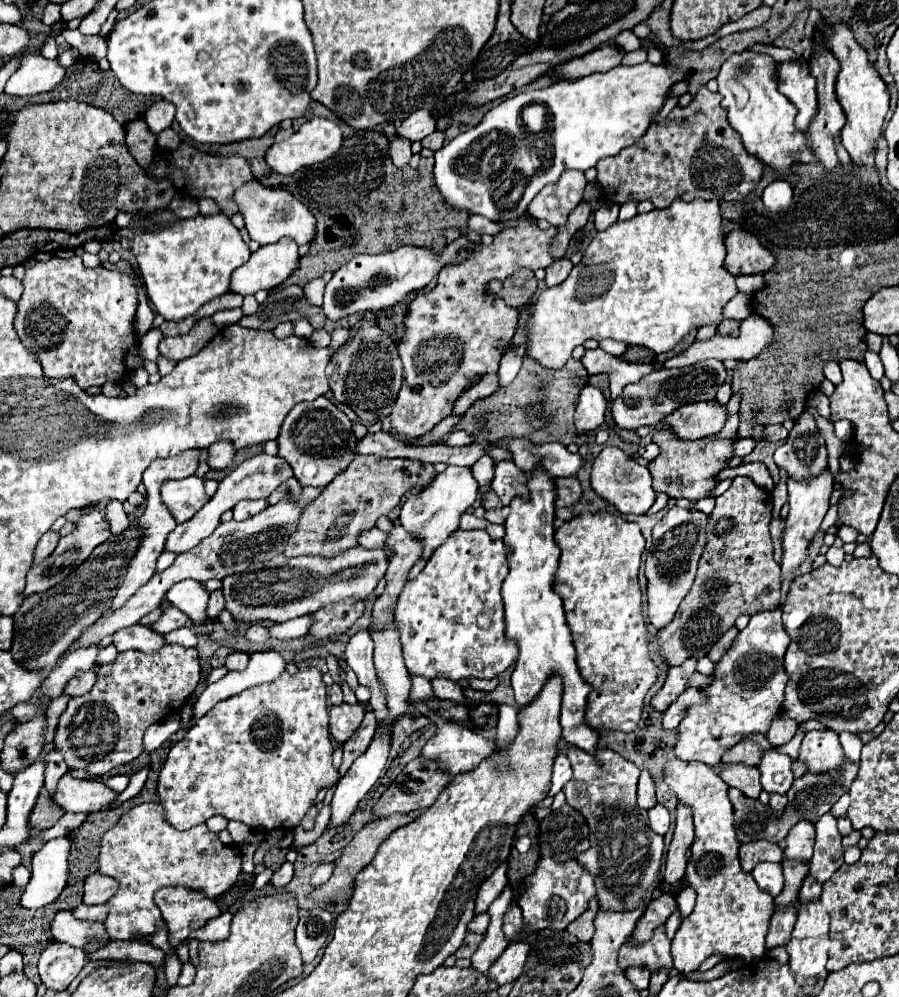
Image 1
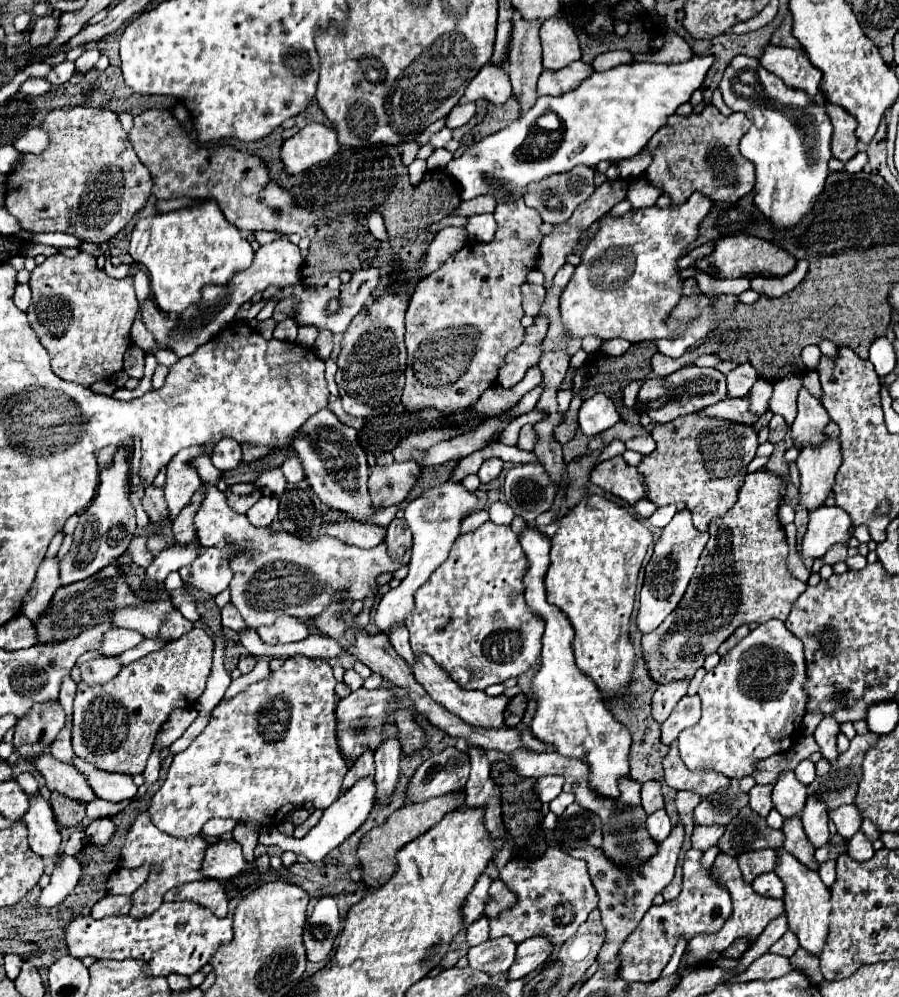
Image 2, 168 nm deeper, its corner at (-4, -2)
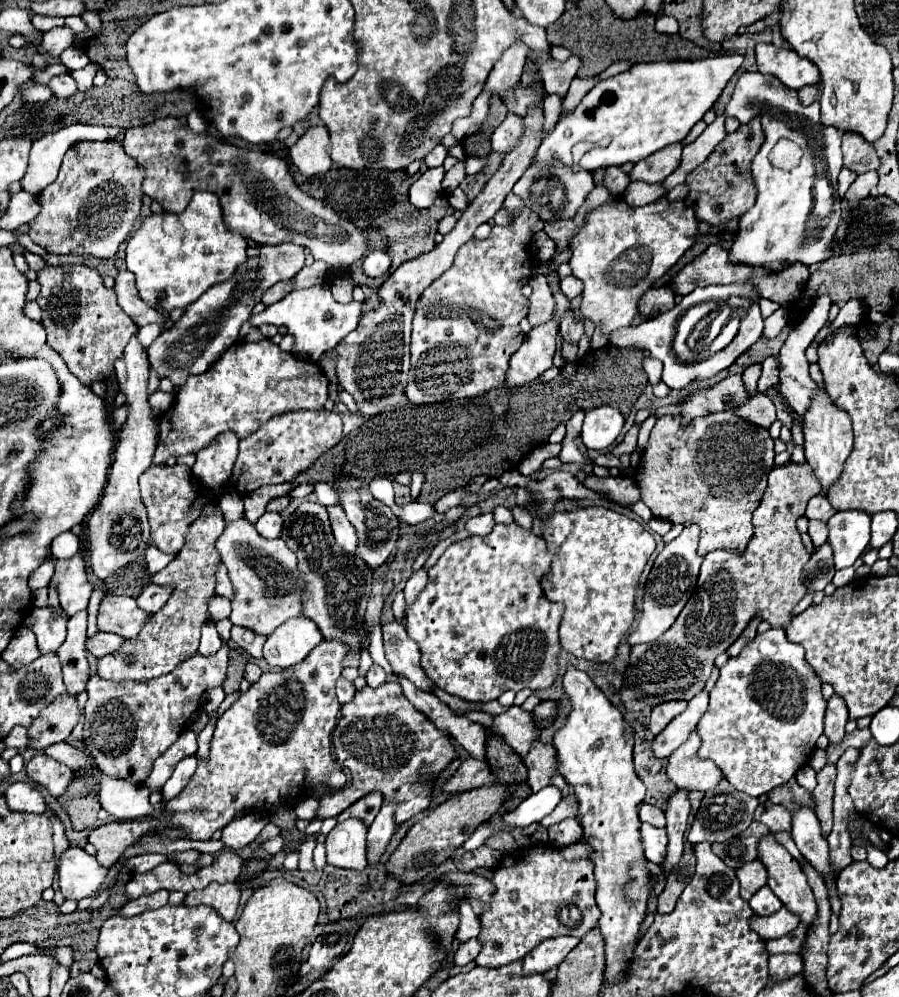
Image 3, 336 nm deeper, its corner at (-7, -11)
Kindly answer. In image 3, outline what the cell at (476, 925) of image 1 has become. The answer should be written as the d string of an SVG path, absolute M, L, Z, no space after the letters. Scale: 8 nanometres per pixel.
M471 938L471 940L463 942L463 944L459 946L457 954L455 954L455 964L465 966L467 962L471 962L471 960L479 954L479 950L481 950L481 942L479 942L477 938Z

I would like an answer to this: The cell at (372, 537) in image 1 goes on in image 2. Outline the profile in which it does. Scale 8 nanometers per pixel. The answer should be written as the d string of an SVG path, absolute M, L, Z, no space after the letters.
M342 519L342 521L328 521L324 527L326 535L336 537L338 541L346 545L354 545L360 549L372 549L380 541L384 541L384 527L378 525L364 525L352 519Z

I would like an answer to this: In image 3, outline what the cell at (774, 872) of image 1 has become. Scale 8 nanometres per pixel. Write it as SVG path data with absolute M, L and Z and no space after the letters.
M769 886L759 888L759 890L753 894L753 898L749 900L749 906L753 908L753 912L757 912L757 914L761 914L761 916L773 914L773 912L777 912L777 910L783 908L781 900L771 892Z

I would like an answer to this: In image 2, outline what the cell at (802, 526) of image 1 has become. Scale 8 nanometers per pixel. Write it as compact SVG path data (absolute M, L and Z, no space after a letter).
M826 437L820 445L804 445L796 463L802 477L800 503L808 511L814 511L824 505L828 493L832 491L836 471L842 463L840 439Z

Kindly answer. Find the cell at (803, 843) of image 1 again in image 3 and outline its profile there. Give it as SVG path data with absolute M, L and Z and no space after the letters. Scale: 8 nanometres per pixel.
M827 764L821 772L817 772L817 788L813 790L813 800L815 800L815 814L821 822L823 836L833 828L833 782L835 782L835 766Z

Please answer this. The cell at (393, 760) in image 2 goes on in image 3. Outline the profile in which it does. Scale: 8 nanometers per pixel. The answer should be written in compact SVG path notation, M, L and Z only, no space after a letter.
M383 800L379 814L375 816L375 822L371 822L369 826L369 834L367 834L367 858L371 864L379 862L379 856L383 854L387 842L393 836L395 830L395 802L387 802Z

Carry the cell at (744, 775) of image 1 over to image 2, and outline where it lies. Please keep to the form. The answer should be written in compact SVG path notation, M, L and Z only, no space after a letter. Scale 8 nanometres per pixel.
M754 785L750 789L750 807L762 817L768 817L768 813L774 809L772 789L772 785Z

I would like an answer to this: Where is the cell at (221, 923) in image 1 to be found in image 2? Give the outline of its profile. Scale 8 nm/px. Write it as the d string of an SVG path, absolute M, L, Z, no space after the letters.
M176 901L176 903L162 903L158 911L152 915L134 919L130 915L110 915L104 919L92 919L92 917L76 917L66 927L66 943L72 957L86 957L92 955L96 959L142 959L146 963L144 971L150 977L168 977L172 973L190 977L198 973L214 955L218 945L232 941L232 919L230 917L216 917L210 909L192 903L192 901Z

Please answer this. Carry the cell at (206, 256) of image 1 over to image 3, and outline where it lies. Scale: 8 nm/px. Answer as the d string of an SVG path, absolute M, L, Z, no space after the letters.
M195 192L181 214L163 212L147 216L129 240L125 258L127 268L137 276L141 298L165 312L187 308L211 284L229 280L245 260L247 240L225 228L219 198L211 192Z

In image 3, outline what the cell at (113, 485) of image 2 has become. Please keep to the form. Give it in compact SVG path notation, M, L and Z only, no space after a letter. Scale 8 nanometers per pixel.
M133 336L131 342L127 344L123 358L115 362L115 376L119 382L119 388L127 394L129 402L129 416L127 422L123 424L115 452L113 452L113 462L107 474L107 484L101 494L101 502L93 510L87 530L89 530L89 564L91 572L99 578L105 580L119 568L127 566L133 562L137 556L141 556L147 548L149 542L149 522L147 522L147 512L141 502L139 494L139 476L151 466L151 458L157 446L157 416L153 414L149 406L149 396L147 396L147 356L143 352L143 346L137 342Z

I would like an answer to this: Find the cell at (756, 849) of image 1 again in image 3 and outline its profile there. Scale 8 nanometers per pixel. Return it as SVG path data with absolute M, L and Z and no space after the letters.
M753 860L737 870L737 878L741 882L741 898L749 900L761 886L767 884L767 868L761 860Z

